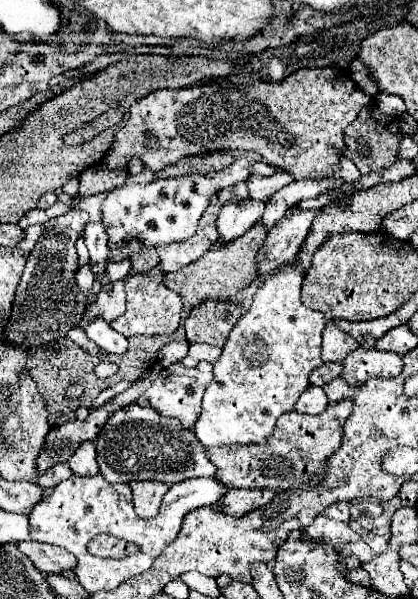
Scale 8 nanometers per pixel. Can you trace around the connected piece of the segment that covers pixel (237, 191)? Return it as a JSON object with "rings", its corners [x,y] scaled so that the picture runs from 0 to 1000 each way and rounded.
{"rings":[[[572,304],[572,307],[562,307],[562,311],[548,311],[548,314],[529,317],[529,321],[519,324],[519,331],[524,331],[524,337],[529,337],[533,344],[548,341],[548,337],[586,337],[586,334],[596,331],[591,304]]]}

